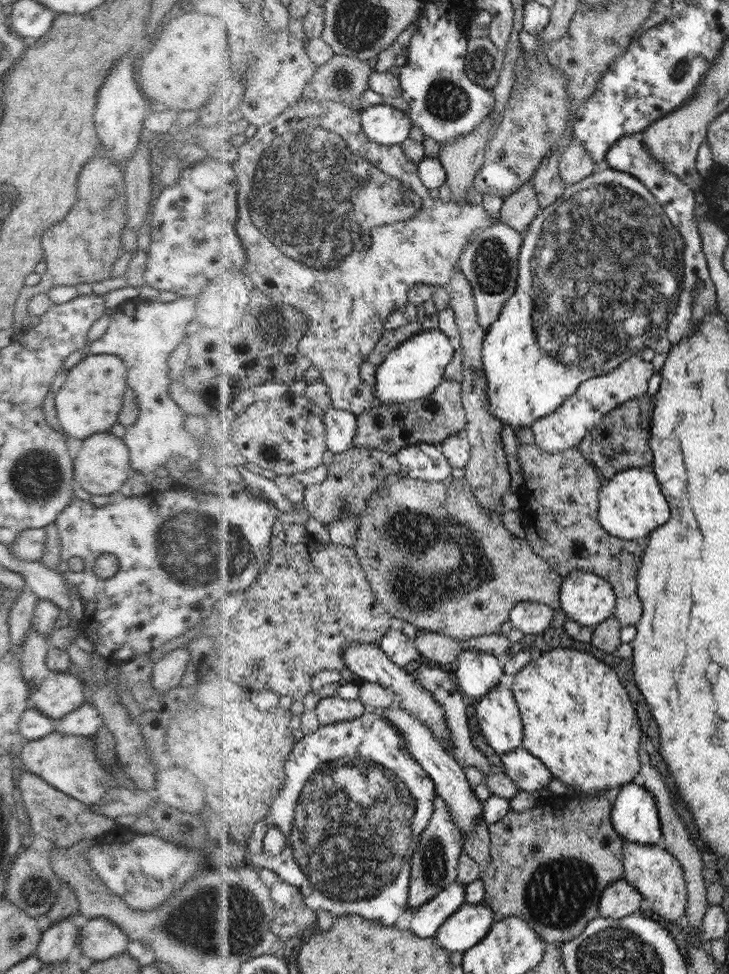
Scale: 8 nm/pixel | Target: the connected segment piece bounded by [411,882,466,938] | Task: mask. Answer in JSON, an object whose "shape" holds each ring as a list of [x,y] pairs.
{"shape":[[[456,882],[430,902],[422,904],[413,912],[411,926],[422,938],[437,936],[442,926],[446,924],[466,903],[466,888]]]}

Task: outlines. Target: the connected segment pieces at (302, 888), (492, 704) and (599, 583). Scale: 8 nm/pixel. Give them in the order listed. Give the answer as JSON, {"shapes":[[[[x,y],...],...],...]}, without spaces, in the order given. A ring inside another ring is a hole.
{"shapes":[[[[371,710],[354,720],[335,722],[325,727],[320,726],[315,733],[304,736],[294,748],[291,756],[287,759],[285,772],[287,773],[285,787],[282,787],[278,799],[273,802],[268,817],[264,818],[262,822],[255,826],[256,834],[252,835],[250,842],[247,843],[248,848],[245,854],[241,856],[241,859],[259,870],[268,868],[268,870],[277,873],[283,882],[297,887],[303,902],[315,910],[328,910],[328,912],[334,914],[335,918],[338,914],[344,912],[346,916],[348,916],[348,914],[354,914],[354,916],[360,914],[360,916],[366,916],[366,918],[370,918],[370,920],[380,920],[380,922],[384,922],[384,924],[388,924],[388,926],[396,924],[396,922],[400,920],[400,916],[404,914],[404,911],[411,909],[410,888],[411,878],[413,877],[413,858],[420,848],[422,836],[426,832],[426,828],[430,826],[430,821],[433,820],[434,814],[436,813],[436,798],[438,798],[439,794],[436,780],[429,776],[429,772],[425,770],[425,766],[422,766],[413,754],[411,754],[409,750],[409,740],[406,739],[406,735],[404,735],[404,733],[400,731],[400,727],[396,727],[386,715],[382,714],[380,711]],[[272,825],[280,828],[288,839],[286,846],[277,854],[268,852],[266,846],[264,846],[266,832],[268,832],[268,828]],[[316,888],[328,892],[330,898],[348,900],[346,908],[342,908],[344,904],[340,904],[340,908],[338,908],[338,902],[330,902],[328,896],[322,894],[322,892],[316,890]],[[372,896],[378,896],[378,898],[374,898],[374,900],[384,900],[386,910],[364,910],[364,898],[368,900],[368,898],[372,898]]],[[[500,682],[476,705],[478,726],[488,746],[500,756],[522,748],[524,723],[513,690]]],[[[572,570],[562,582],[560,598],[571,620],[593,628],[612,617],[617,608],[613,585],[588,570]]]]}

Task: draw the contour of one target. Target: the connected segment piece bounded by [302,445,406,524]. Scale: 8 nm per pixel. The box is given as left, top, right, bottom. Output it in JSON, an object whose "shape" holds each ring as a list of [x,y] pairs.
{"shape":[[[357,445],[354,449],[335,455],[330,465],[328,479],[305,489],[303,504],[309,510],[310,516],[326,524],[336,523],[340,519],[350,517],[362,518],[362,513],[370,505],[370,499],[380,493],[393,475],[405,475],[404,468],[397,455],[384,452],[374,447]]]}

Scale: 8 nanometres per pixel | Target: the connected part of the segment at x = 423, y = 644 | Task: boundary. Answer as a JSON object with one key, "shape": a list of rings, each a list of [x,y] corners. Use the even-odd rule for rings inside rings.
{"shape":[[[419,629],[417,633],[417,647],[422,654],[444,666],[457,663],[456,656],[462,653],[463,642],[442,633],[434,633],[428,629]]]}

